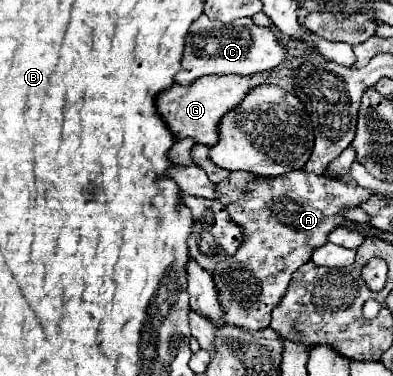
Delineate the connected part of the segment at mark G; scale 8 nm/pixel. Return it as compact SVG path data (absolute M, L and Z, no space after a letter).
M262 73L256 77L240 77L240 75L228 75L228 77L200 77L200 81L192 83L188 89L182 85L172 85L164 89L160 95L156 95L156 111L164 119L168 131L174 139L194 139L200 145L216 145L216 121L220 121L220 115L228 113L232 105L238 105L240 99L244 99L244 93L248 89L268 83L270 73Z

